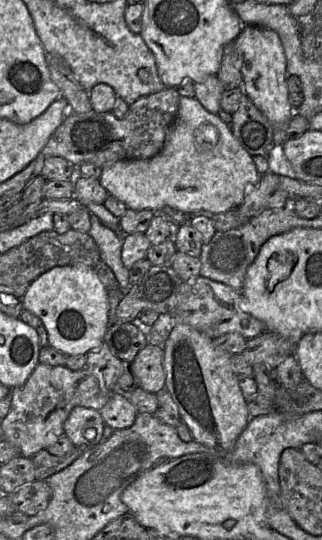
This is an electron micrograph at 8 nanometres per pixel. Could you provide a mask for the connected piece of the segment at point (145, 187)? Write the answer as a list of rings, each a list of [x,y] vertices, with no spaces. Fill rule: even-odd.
[[[180,96],[177,115],[170,125],[163,149],[149,159],[119,160],[102,167],[99,181],[108,194],[123,202],[128,209],[156,212],[170,206],[186,215],[202,211],[220,214],[238,207],[247,192],[260,180],[251,156],[235,138],[230,125],[210,113],[193,97]]]

